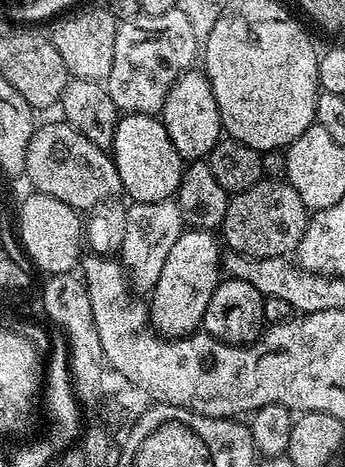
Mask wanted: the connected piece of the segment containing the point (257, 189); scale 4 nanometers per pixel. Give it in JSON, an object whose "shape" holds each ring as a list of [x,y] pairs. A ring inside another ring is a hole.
{"shape":[[[261,178],[250,190],[235,193],[226,206],[226,218],[222,225],[223,243],[231,251],[247,256],[279,256],[295,253],[304,232],[308,229],[310,210],[298,198],[298,190],[287,179]]]}

